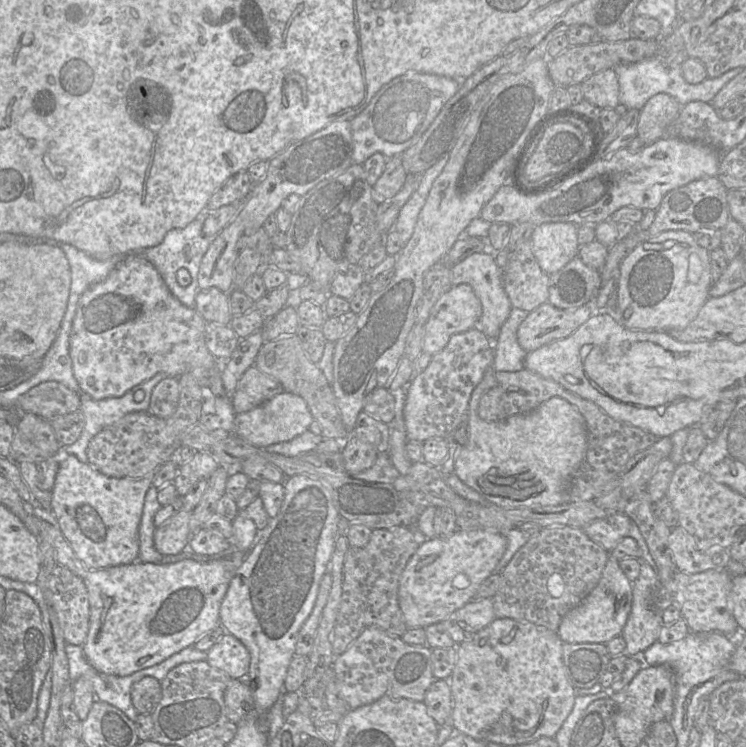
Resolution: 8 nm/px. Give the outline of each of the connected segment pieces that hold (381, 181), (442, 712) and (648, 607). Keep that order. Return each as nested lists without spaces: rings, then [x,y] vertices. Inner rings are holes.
[[[401,156],[387,158],[385,169],[372,186],[372,196],[377,204],[395,196],[403,187],[408,177]]]
[[[435,679],[427,690],[423,702],[428,714],[439,727],[449,724],[452,713],[452,693],[447,679]]]
[[[641,562],[640,574],[632,583],[633,601],[627,622],[621,632],[626,641],[625,654],[644,652],[658,642],[662,628],[661,612],[655,608],[658,590],[656,571]]]

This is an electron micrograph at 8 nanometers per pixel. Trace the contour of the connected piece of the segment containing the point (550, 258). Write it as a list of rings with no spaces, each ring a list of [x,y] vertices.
[[[547,222],[535,227],[530,237],[532,252],[545,273],[553,274],[578,257],[577,230],[571,222]]]

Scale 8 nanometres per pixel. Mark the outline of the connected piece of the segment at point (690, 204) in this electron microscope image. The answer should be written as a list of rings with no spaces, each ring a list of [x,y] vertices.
[[[704,177],[668,192],[656,209],[656,215],[652,224],[645,230],[639,229],[637,225],[635,225],[635,230],[625,237],[626,254],[621,259],[621,262],[636,246],[664,231],[685,230],[694,233],[700,229],[722,229],[730,218],[727,191],[728,189],[717,177]]]

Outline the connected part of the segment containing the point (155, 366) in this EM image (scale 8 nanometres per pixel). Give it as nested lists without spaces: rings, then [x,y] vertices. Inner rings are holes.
[[[140,255],[128,256],[79,299],[70,335],[74,375],[82,391],[101,400],[123,396],[158,373],[178,378],[195,368],[215,370],[206,388],[199,424],[233,432],[237,413],[224,389],[216,358],[206,346],[206,323],[194,308],[184,306],[170,293],[152,263]]]

